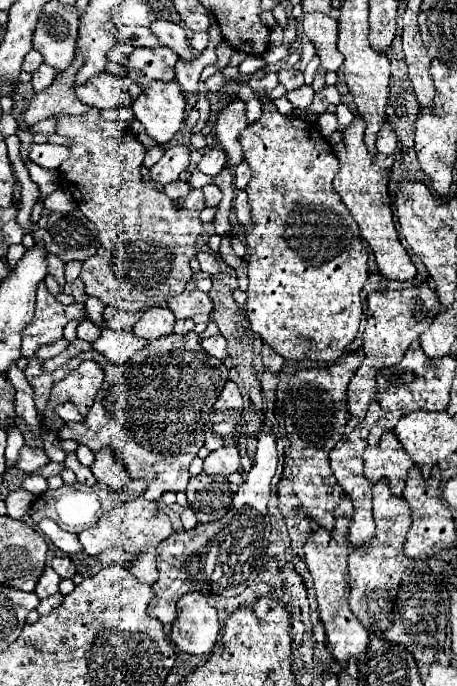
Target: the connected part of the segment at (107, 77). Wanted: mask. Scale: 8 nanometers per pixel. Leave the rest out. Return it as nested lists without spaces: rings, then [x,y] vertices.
[[[108,71],[100,75],[92,75],[86,85],[76,87],[76,95],[82,103],[98,109],[110,109],[110,107],[120,107],[130,105],[128,97],[128,83],[122,77],[116,77]]]

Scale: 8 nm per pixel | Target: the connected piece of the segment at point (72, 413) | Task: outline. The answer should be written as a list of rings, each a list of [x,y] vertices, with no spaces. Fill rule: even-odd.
[[[60,403],[58,407],[56,407],[56,413],[62,417],[62,421],[66,421],[66,423],[80,423],[80,421],[84,421],[84,417],[80,415],[80,411],[76,409],[76,405],[74,403]]]

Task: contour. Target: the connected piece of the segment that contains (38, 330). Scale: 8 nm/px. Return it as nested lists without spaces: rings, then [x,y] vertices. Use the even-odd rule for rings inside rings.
[[[40,281],[34,319],[22,331],[22,357],[32,357],[42,345],[62,339],[62,329],[72,319],[84,319],[84,305],[58,303],[46,289],[44,281]]]

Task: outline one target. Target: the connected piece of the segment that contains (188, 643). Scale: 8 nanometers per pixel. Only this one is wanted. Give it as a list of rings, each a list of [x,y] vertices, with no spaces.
[[[186,593],[178,599],[178,617],[172,623],[172,643],[178,651],[190,655],[208,653],[218,637],[220,625],[216,609],[202,593]]]

